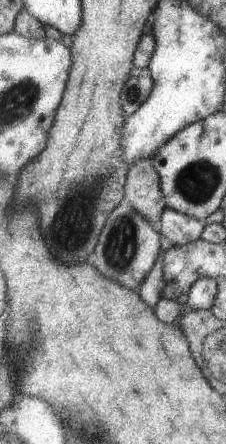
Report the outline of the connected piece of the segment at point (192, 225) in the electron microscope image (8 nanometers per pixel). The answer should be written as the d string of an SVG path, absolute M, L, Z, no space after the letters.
M168 207L160 222L160 234L174 245L187 245L202 239L206 228L205 220L195 219Z

